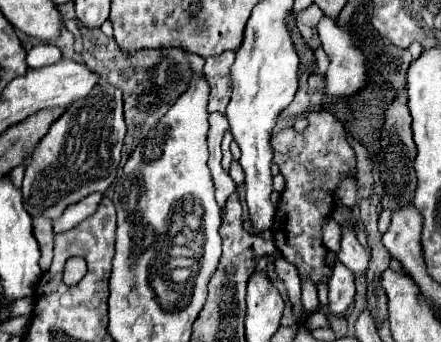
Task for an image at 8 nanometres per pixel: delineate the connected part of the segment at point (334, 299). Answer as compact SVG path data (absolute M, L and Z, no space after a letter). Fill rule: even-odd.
M342 262L334 264L332 276L328 280L328 306L334 314L344 314L348 304L356 296L356 286L354 286L354 272L348 270Z

